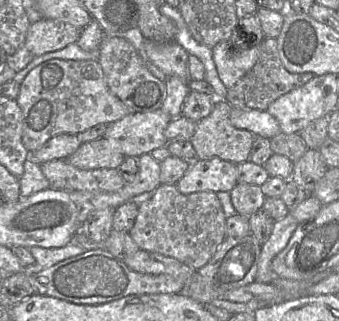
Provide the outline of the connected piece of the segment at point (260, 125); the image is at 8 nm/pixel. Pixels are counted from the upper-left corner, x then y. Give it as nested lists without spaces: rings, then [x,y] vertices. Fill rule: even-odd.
[[[233,108],[230,122],[237,129],[247,130],[255,136],[268,139],[281,133],[278,121],[267,111]]]

